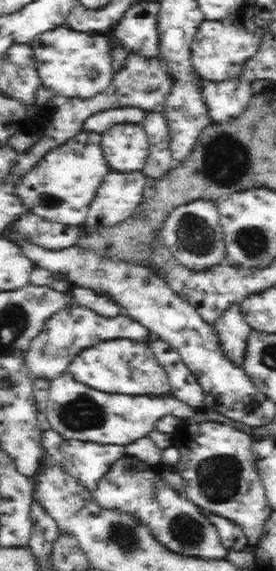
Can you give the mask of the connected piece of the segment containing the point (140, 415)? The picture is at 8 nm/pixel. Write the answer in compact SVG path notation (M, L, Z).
M68 371L58 378L50 380L46 418L51 429L64 438L81 441L94 441L102 444L124 445L138 440L156 430L156 424L162 416L176 416L182 420L196 414L193 406L172 396L149 397L130 396L129 394L110 394L76 382Z

